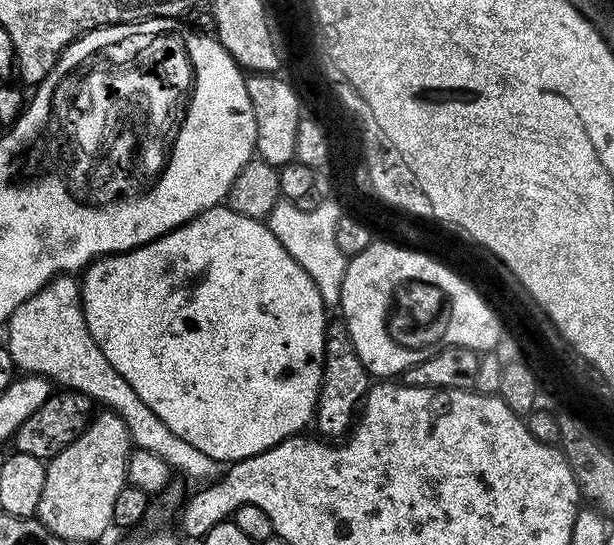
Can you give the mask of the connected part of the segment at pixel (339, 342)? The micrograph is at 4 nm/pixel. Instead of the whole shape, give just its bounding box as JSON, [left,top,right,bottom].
[313,323,372,442]

